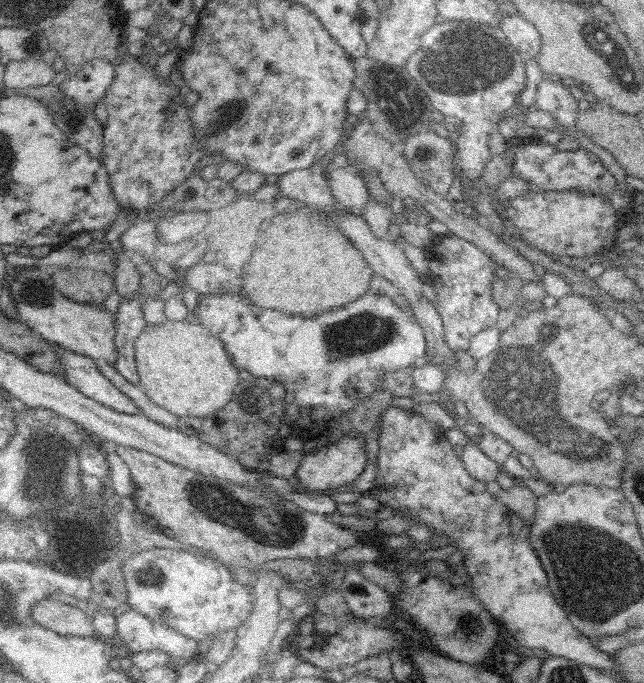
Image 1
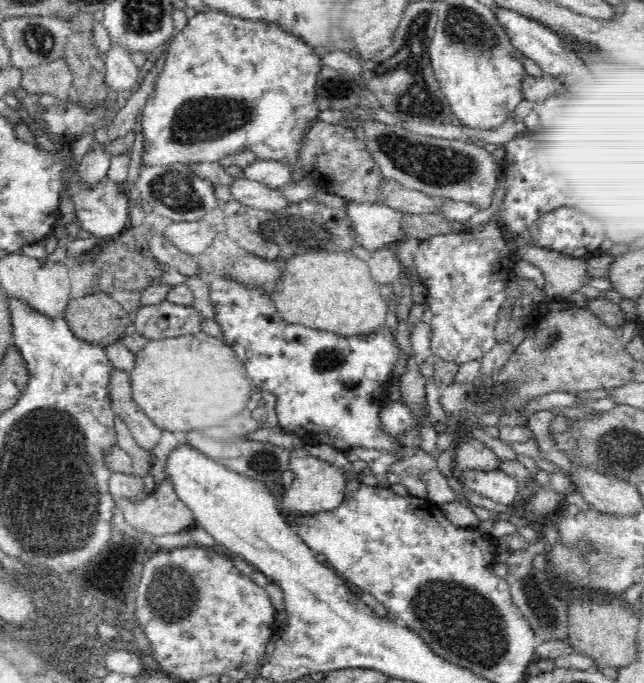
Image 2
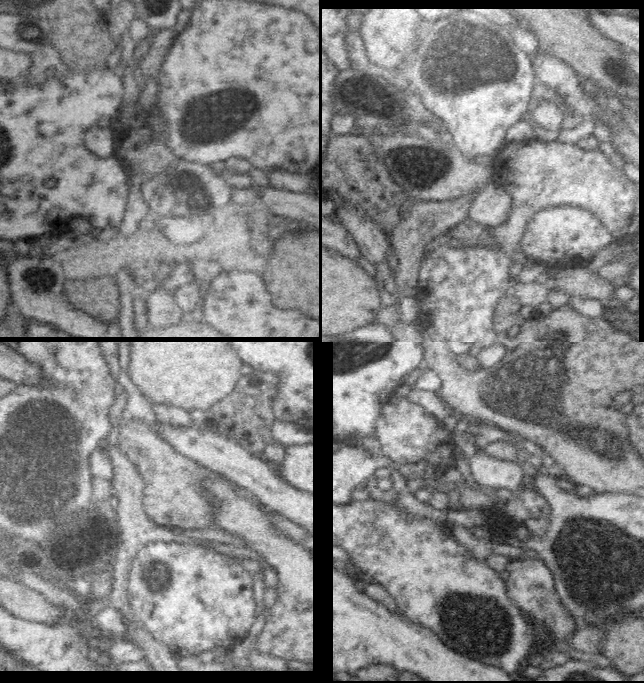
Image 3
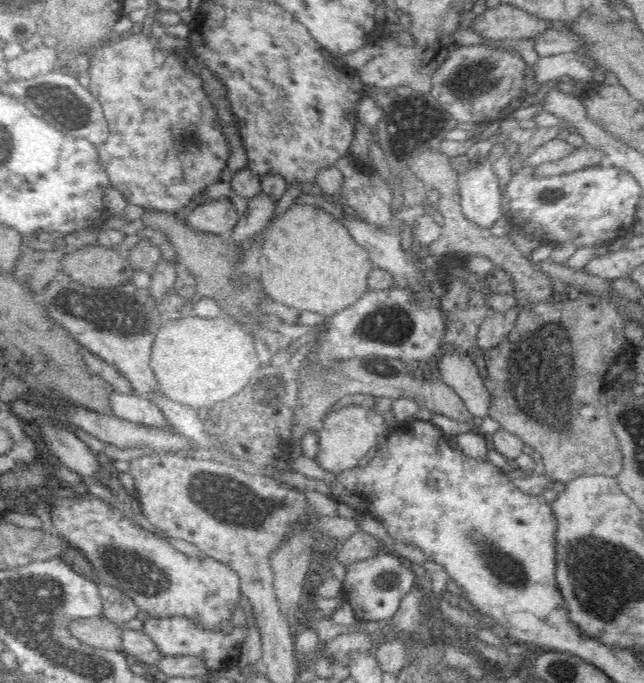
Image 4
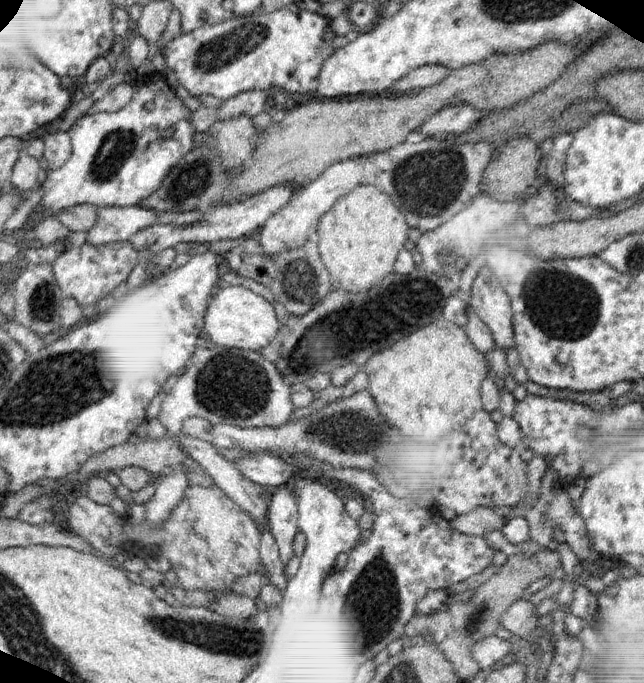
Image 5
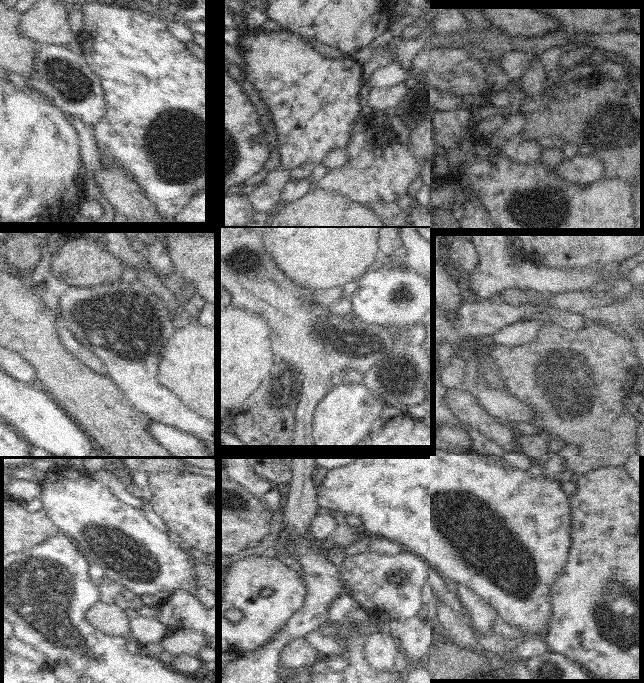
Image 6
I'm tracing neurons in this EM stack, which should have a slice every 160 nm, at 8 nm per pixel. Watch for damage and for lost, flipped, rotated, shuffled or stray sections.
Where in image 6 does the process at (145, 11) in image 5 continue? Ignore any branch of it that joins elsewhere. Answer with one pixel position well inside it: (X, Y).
(111, 620)

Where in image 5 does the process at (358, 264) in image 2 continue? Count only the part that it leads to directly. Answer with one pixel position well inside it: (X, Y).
(430, 386)

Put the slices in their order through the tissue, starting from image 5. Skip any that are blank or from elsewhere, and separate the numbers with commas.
5, 6, 4, 1, 3, 2

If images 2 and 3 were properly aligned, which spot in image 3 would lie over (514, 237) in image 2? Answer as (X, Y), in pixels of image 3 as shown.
(509, 245)

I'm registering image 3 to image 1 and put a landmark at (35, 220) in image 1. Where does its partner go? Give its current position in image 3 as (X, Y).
(41, 211)

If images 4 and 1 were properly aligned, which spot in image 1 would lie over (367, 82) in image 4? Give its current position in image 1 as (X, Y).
(365, 60)

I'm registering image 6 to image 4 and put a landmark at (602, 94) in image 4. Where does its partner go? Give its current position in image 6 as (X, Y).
(586, 95)

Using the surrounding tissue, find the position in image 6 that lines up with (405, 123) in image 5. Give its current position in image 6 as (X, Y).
(82, 367)

